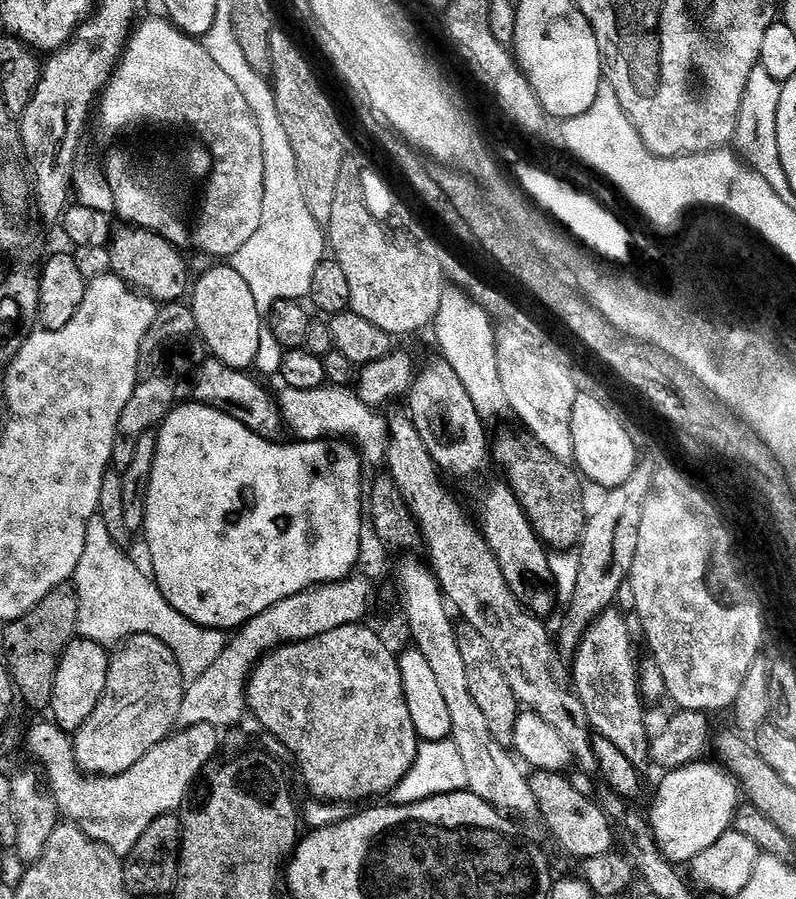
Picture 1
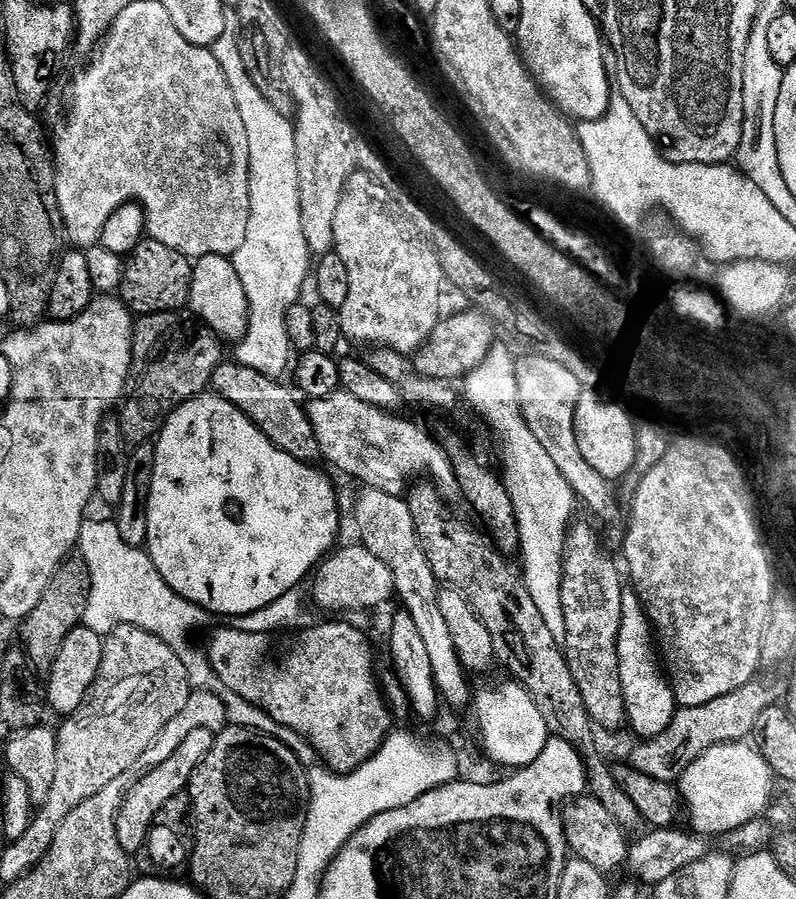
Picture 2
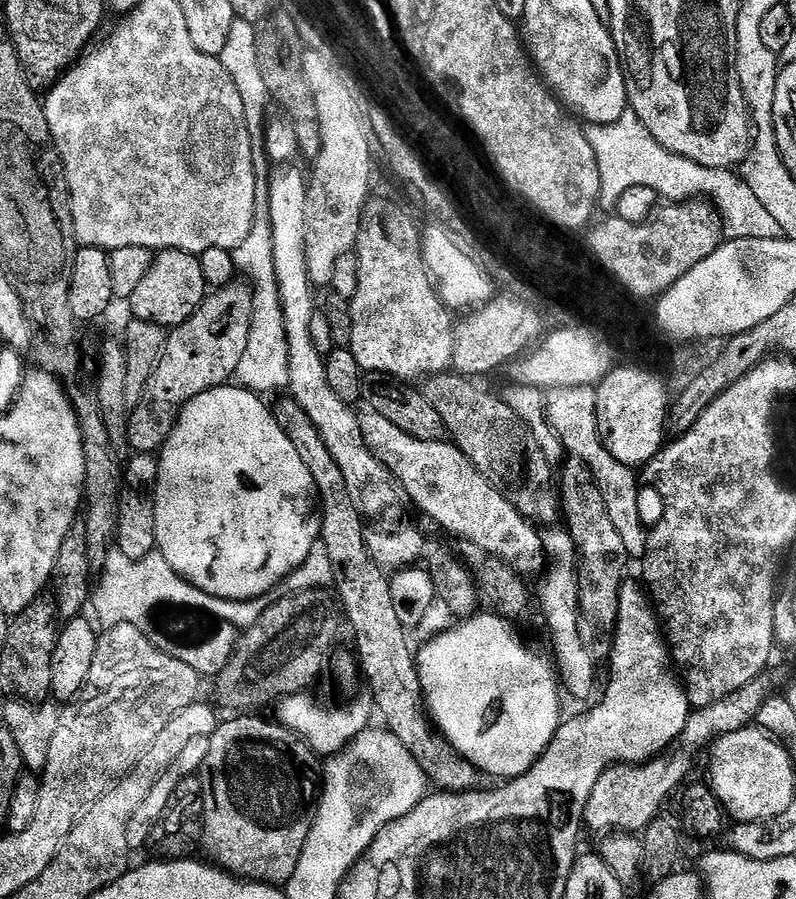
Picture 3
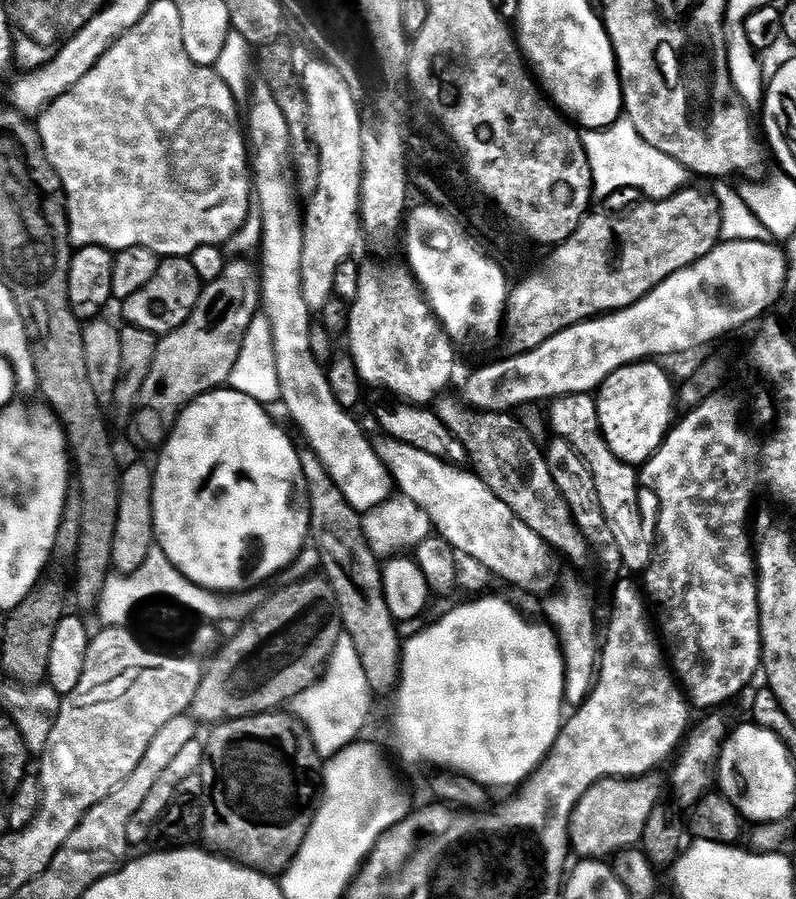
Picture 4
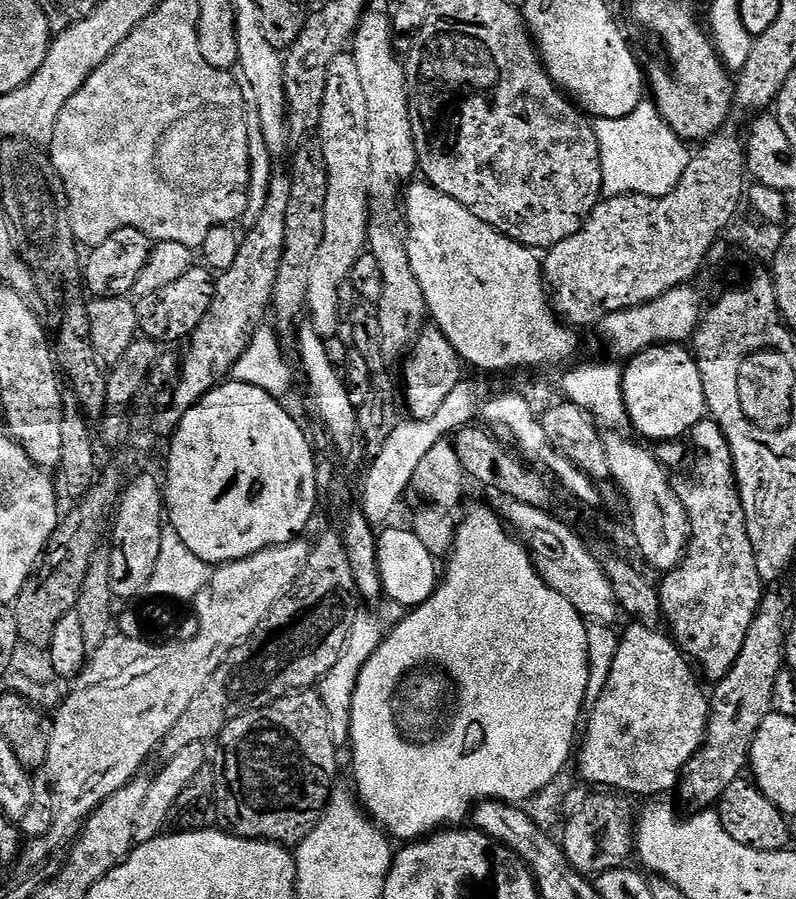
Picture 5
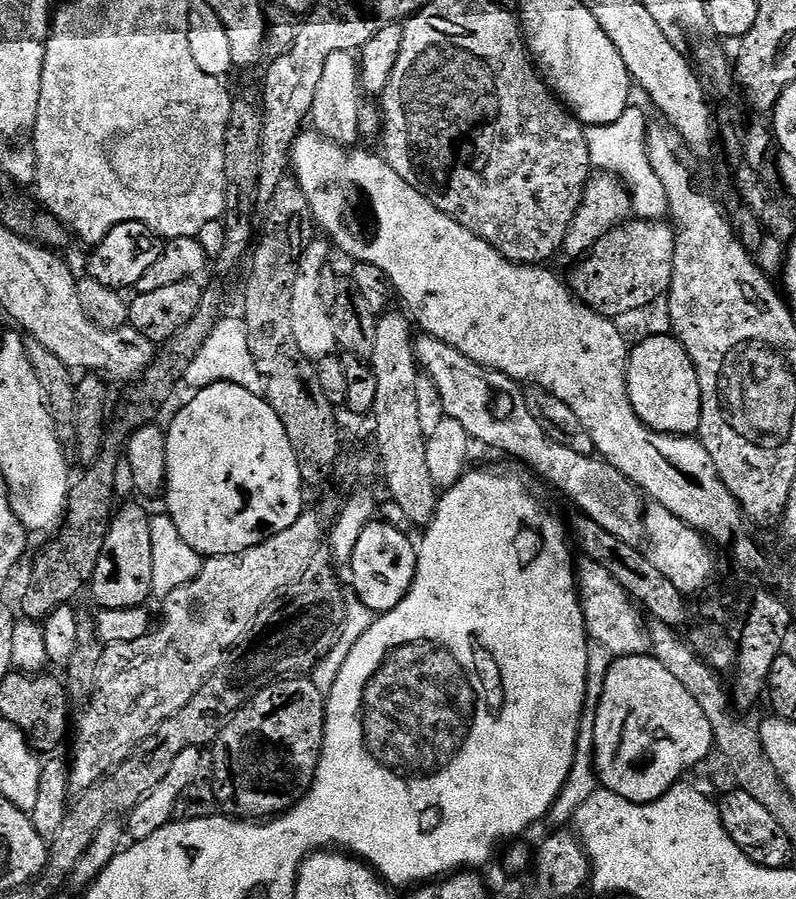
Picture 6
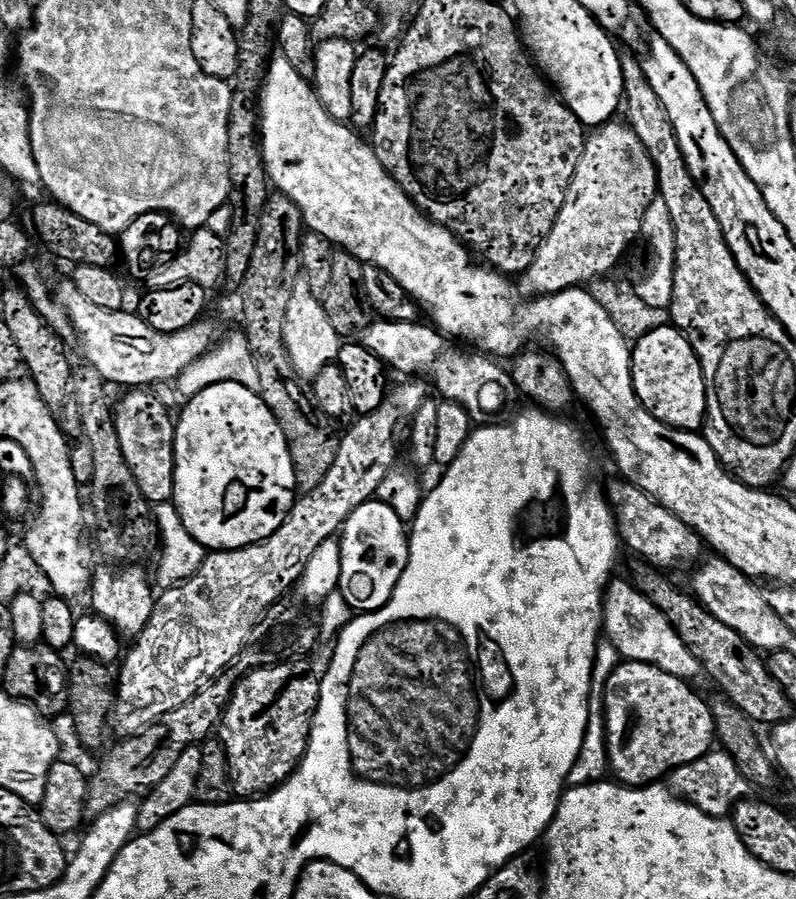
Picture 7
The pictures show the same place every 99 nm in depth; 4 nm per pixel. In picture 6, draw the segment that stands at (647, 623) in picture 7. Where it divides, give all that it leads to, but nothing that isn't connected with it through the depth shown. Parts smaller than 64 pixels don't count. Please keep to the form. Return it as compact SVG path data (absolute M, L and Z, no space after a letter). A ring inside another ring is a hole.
M583 559L577 567L580 602L584 605L584 625L588 628L589 641L600 642L613 658L621 656L642 656L649 651L648 624L640 617L637 607L623 586L610 574L610 570L599 566L593 560Z

